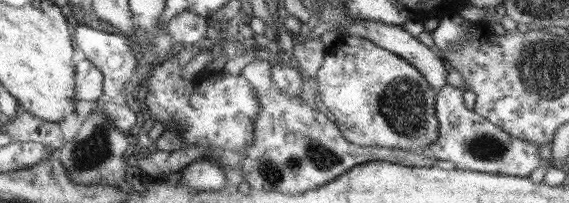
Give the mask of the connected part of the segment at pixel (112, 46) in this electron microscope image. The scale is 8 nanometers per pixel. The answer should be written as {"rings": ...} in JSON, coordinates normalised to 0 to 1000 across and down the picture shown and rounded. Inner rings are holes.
{"rings":[[[127,108],[127,192],[125,207],[135,227],[148,266],[149,291],[165,320],[179,369],[179,453],[181,473],[192,493],[211,498],[216,473],[220,409],[228,394],[232,365],[239,345],[241,276],[232,236],[225,182],[218,172],[186,163],[176,148],[156,133],[156,123],[134,118]]]}

